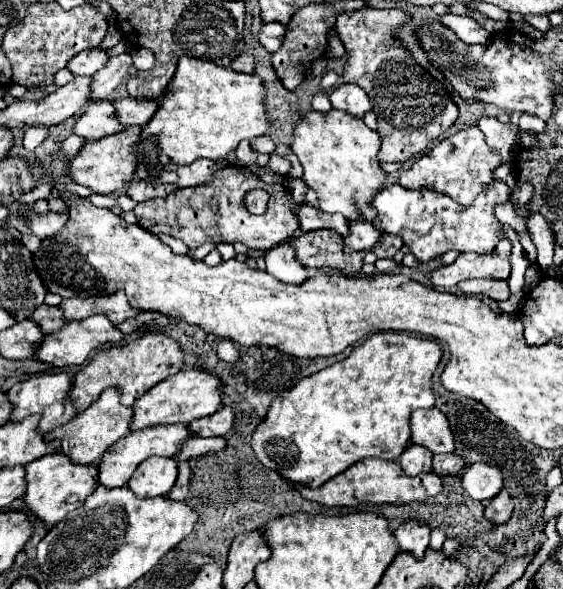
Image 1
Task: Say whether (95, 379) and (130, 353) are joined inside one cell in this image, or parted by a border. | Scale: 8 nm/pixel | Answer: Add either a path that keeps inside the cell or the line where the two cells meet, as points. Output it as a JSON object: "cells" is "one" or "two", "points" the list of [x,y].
{"cells":"one","points":[[98,373]]}

